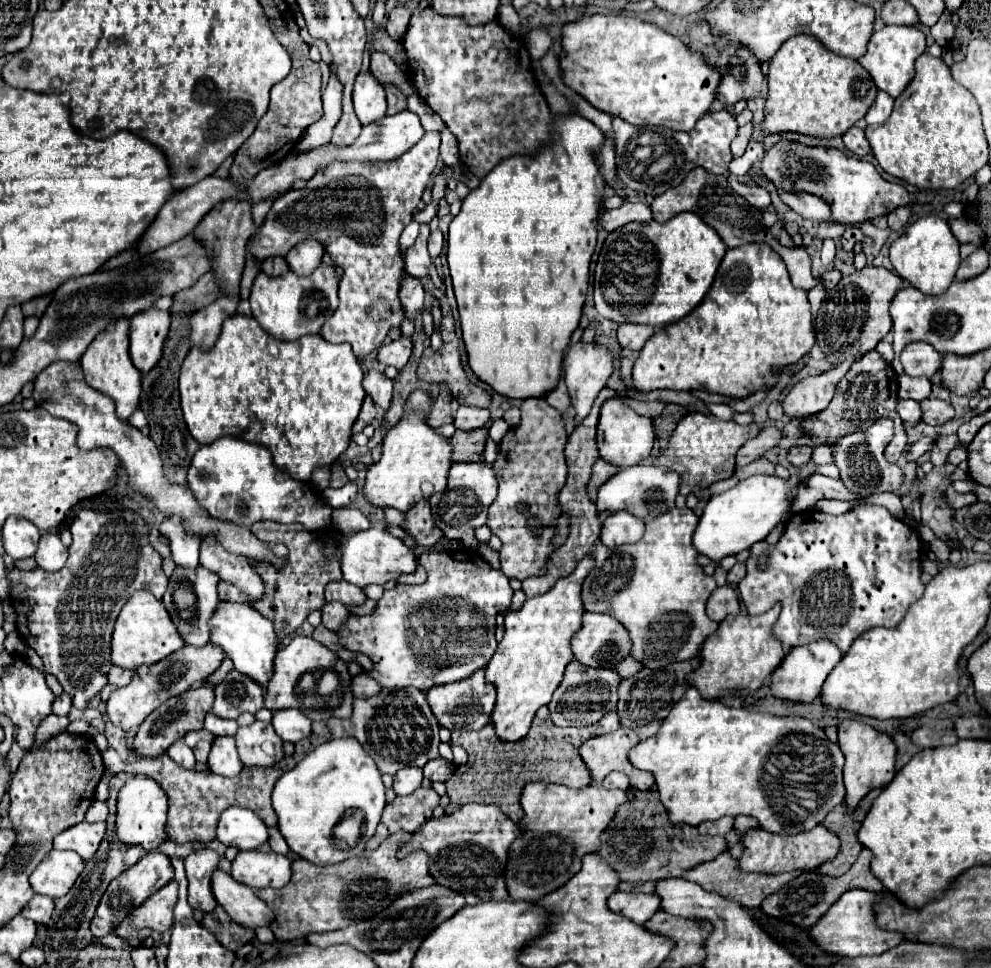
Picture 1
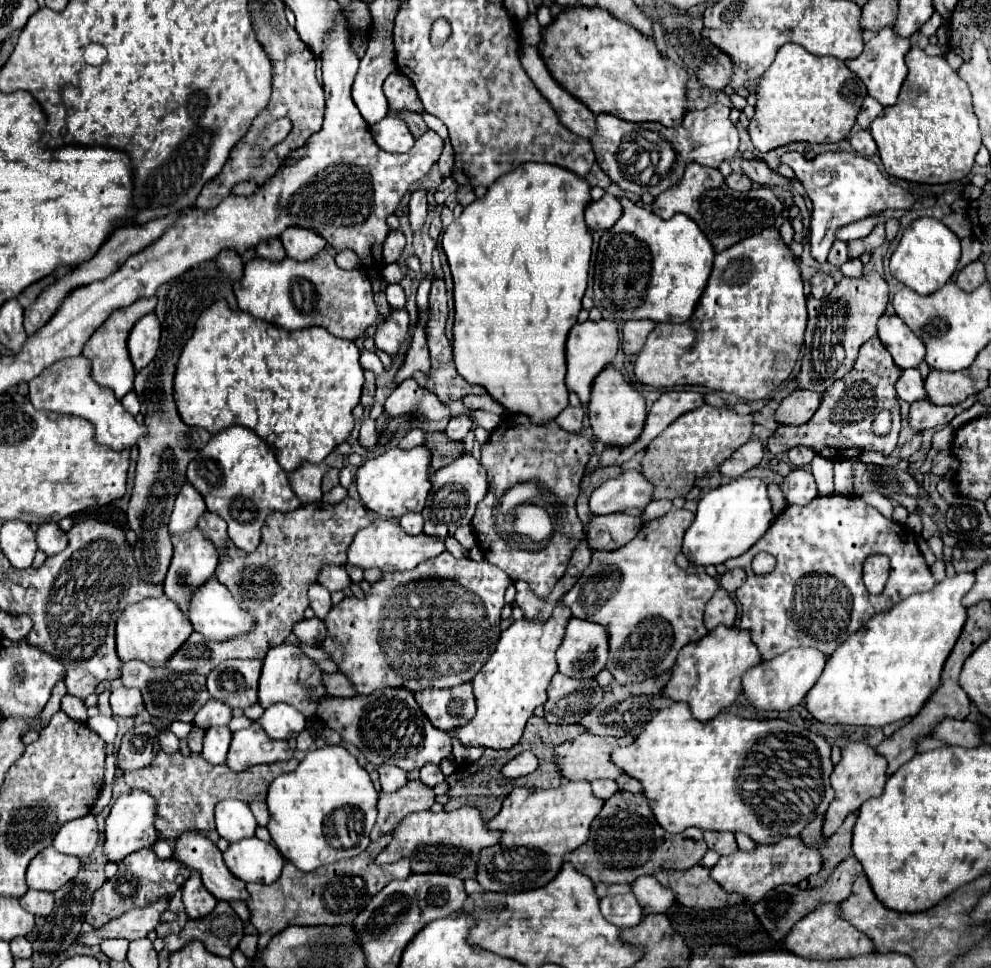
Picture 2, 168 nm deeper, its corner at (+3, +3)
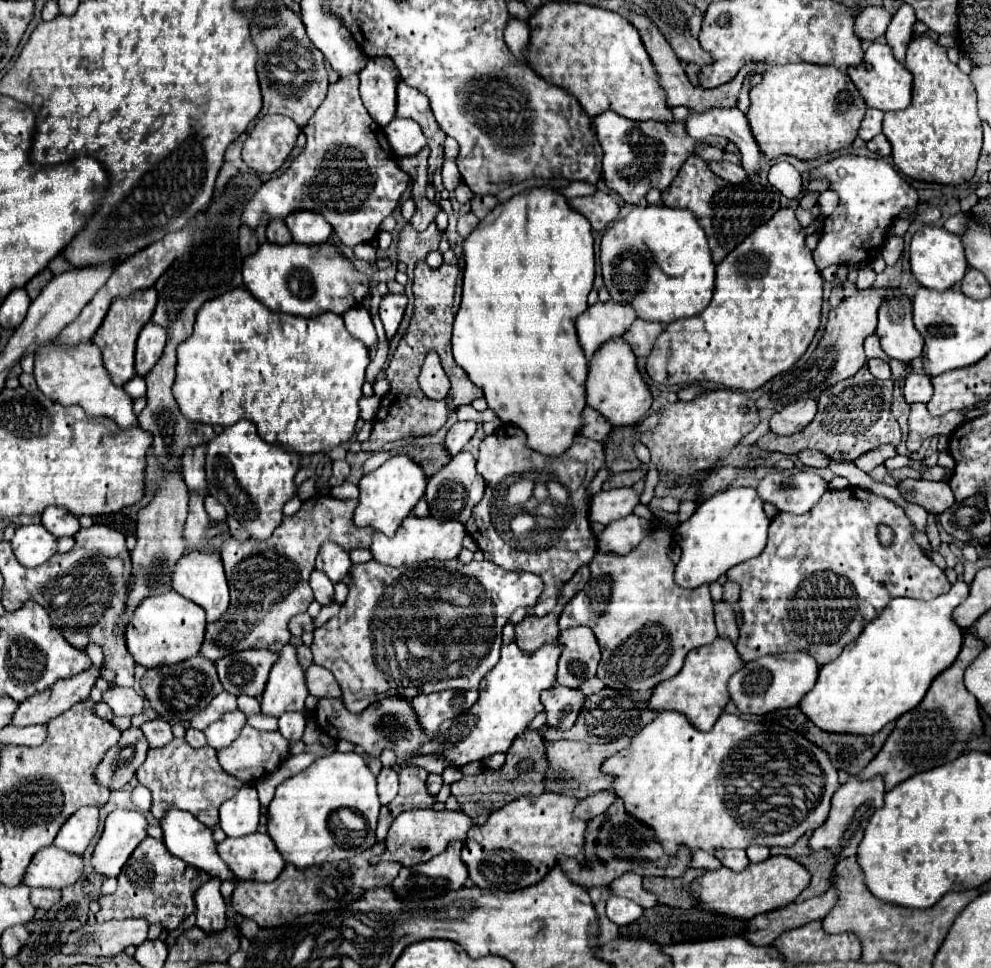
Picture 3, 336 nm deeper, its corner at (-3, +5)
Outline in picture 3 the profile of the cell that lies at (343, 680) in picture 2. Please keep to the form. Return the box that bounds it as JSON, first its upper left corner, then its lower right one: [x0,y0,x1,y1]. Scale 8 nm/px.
[305,665,341,697]

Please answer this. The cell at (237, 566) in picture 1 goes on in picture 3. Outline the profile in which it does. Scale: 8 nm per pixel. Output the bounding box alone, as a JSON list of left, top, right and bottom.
[205,495,227,523]

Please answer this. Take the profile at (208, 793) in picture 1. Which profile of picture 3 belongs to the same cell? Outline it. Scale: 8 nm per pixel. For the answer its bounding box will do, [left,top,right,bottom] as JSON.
[137,739,243,829]

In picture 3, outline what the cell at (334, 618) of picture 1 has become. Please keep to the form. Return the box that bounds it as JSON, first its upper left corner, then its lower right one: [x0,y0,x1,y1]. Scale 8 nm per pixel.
[311,571,333,605]

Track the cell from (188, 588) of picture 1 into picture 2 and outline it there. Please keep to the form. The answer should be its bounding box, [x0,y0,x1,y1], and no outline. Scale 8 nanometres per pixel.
[165,529,219,615]

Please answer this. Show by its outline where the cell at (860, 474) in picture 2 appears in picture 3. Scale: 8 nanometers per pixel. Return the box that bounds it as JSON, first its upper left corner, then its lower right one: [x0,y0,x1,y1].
[903,479,955,513]

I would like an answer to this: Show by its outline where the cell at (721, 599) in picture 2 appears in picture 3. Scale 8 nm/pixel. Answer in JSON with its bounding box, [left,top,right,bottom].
[715,601,739,643]

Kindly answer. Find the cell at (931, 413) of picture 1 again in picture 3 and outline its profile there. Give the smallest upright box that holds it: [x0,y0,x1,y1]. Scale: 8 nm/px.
[907,403,965,451]

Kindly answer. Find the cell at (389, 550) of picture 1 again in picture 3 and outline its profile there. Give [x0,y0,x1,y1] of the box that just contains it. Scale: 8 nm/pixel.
[369,513,465,567]

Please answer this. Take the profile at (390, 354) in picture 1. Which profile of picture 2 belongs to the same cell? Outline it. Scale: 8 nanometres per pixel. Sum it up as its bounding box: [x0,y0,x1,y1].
[373,311,409,357]

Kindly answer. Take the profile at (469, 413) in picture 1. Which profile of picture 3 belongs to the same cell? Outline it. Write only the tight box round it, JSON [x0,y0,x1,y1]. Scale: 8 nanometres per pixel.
[443,421,477,457]

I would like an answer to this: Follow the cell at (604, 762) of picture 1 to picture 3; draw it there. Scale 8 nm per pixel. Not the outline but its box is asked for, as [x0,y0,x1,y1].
[545,741,619,801]

